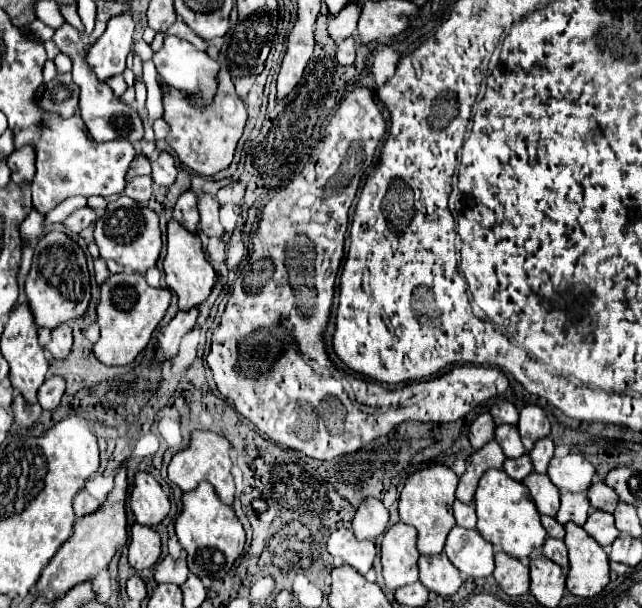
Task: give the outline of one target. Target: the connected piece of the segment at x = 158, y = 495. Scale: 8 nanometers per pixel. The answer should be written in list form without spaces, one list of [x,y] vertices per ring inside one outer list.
[[[144,471],[134,475],[134,485],[130,493],[130,509],[138,523],[158,525],[170,511],[170,501],[160,483]]]

